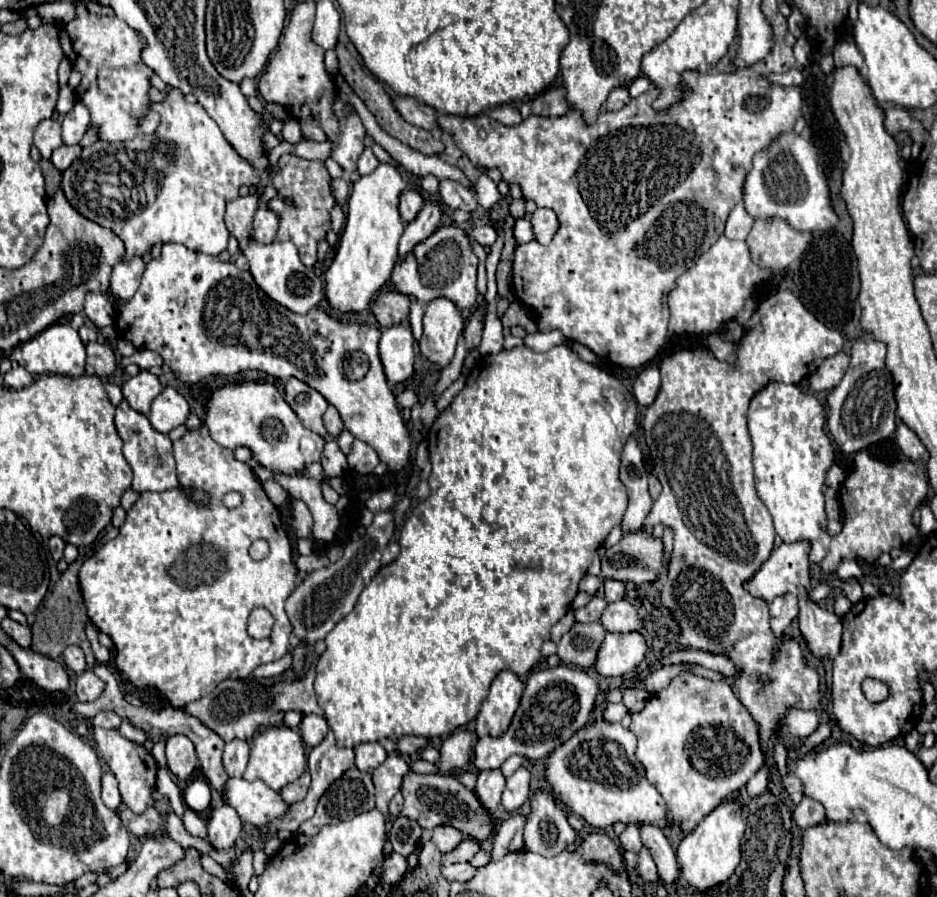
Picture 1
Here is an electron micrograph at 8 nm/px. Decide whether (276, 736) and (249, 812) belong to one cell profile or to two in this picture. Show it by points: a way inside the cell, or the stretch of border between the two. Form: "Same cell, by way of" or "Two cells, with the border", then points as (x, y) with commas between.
Two cells, with the border (243, 777), (249, 781), (263, 780), (268, 786), (270, 786), (272, 790), (279, 791)

